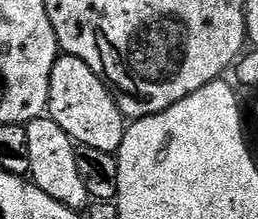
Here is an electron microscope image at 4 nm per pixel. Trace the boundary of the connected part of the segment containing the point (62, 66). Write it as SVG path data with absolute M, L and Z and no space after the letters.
M61 53L56 59L54 72L50 72L50 96L46 114L77 146L98 148L101 152L115 154L124 139L126 119L118 108L116 95L96 75L94 68L78 60L78 56Z

